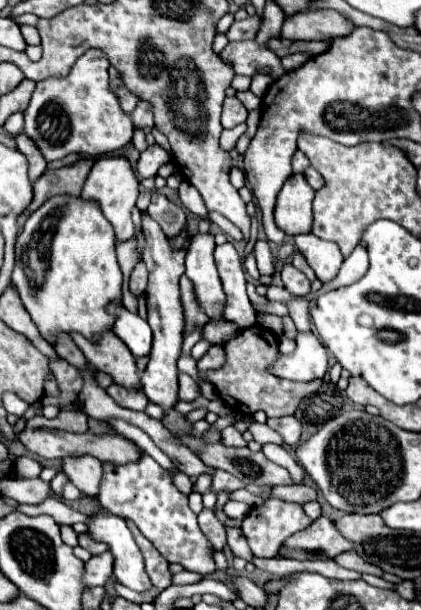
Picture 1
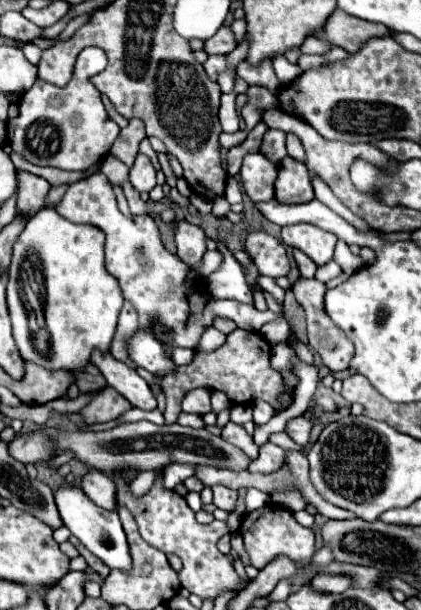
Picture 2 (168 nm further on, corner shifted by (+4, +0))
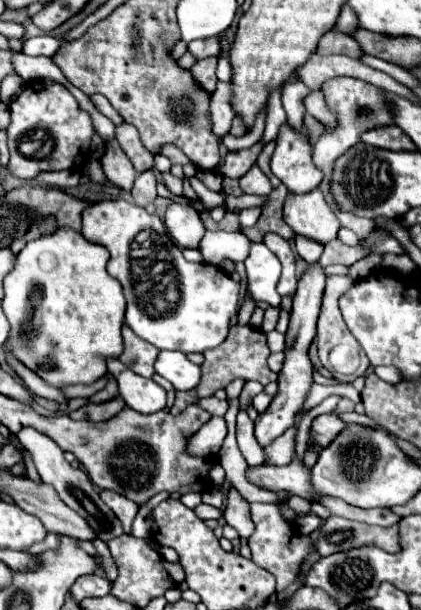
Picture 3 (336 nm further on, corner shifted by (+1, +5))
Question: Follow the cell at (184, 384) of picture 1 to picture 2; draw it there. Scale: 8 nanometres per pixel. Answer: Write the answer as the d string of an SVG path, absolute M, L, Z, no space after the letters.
M199 388L199 390L191 390L185 400L183 400L183 412L193 412L193 414L207 414L211 412L211 402L209 402L209 390Z

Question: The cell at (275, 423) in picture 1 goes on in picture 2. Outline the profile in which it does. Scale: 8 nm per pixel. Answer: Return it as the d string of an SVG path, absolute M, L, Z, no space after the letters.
M299 416L299 418L293 418L293 420L287 422L285 432L287 432L297 444L305 446L305 444L309 444L309 440L311 440L311 428L313 428L313 424L309 422L309 418Z

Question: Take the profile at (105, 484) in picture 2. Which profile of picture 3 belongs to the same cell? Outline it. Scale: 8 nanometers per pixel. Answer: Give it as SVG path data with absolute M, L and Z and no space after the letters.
M100 489L100 497L116 513L116 517L122 521L124 531L130 533L130 525L138 513L138 505L134 501L130 501L128 497L112 491L112 489Z

